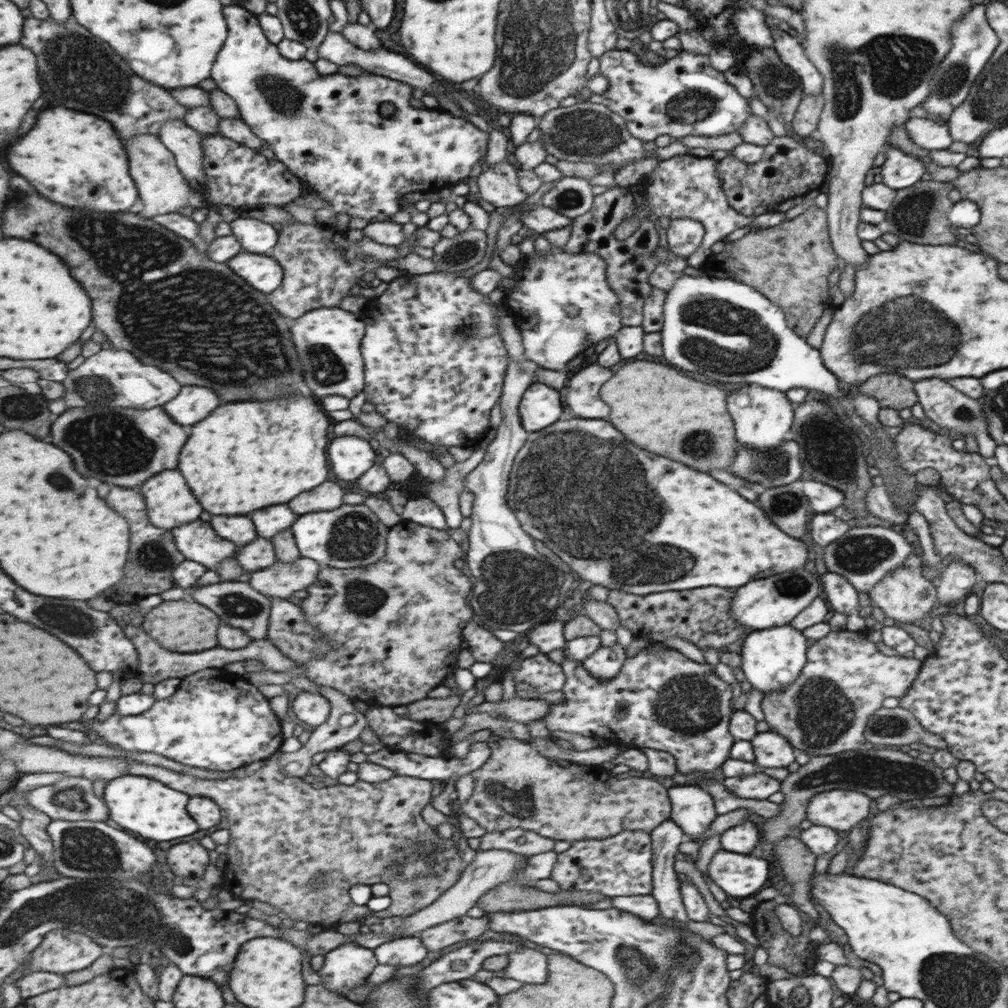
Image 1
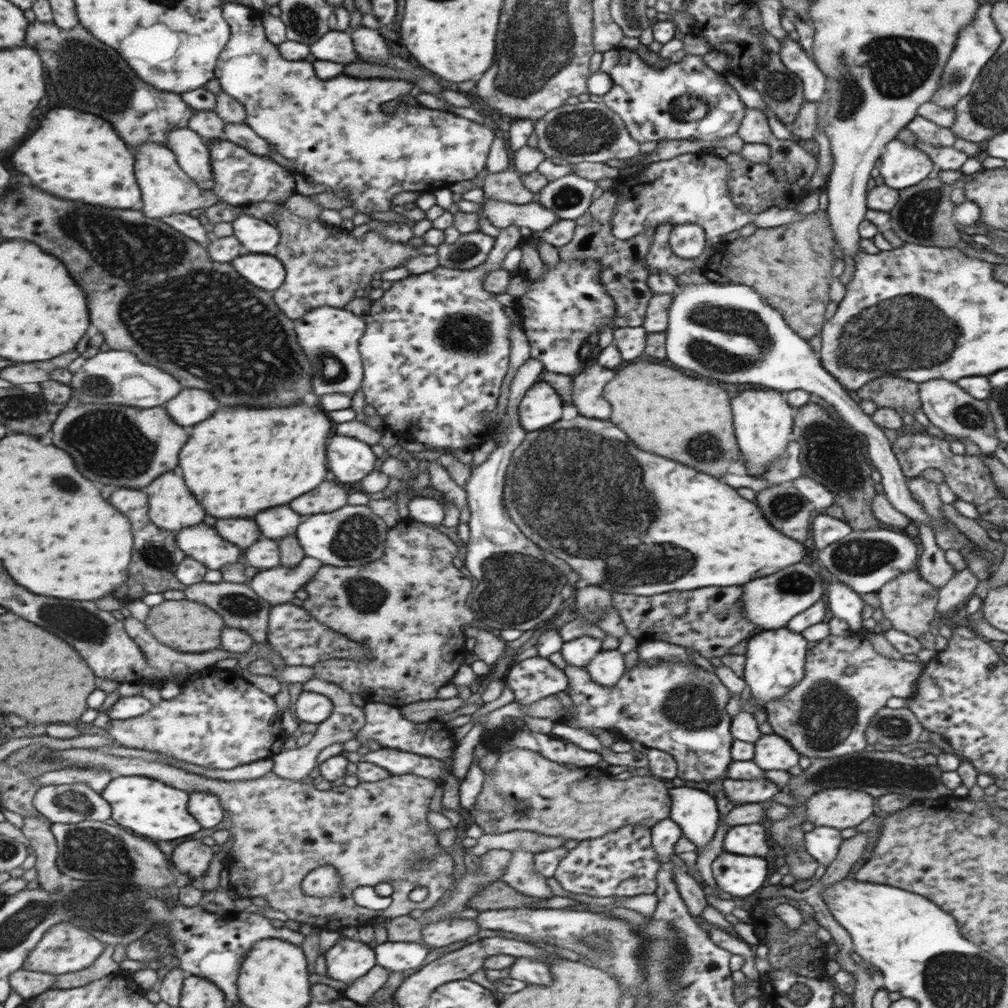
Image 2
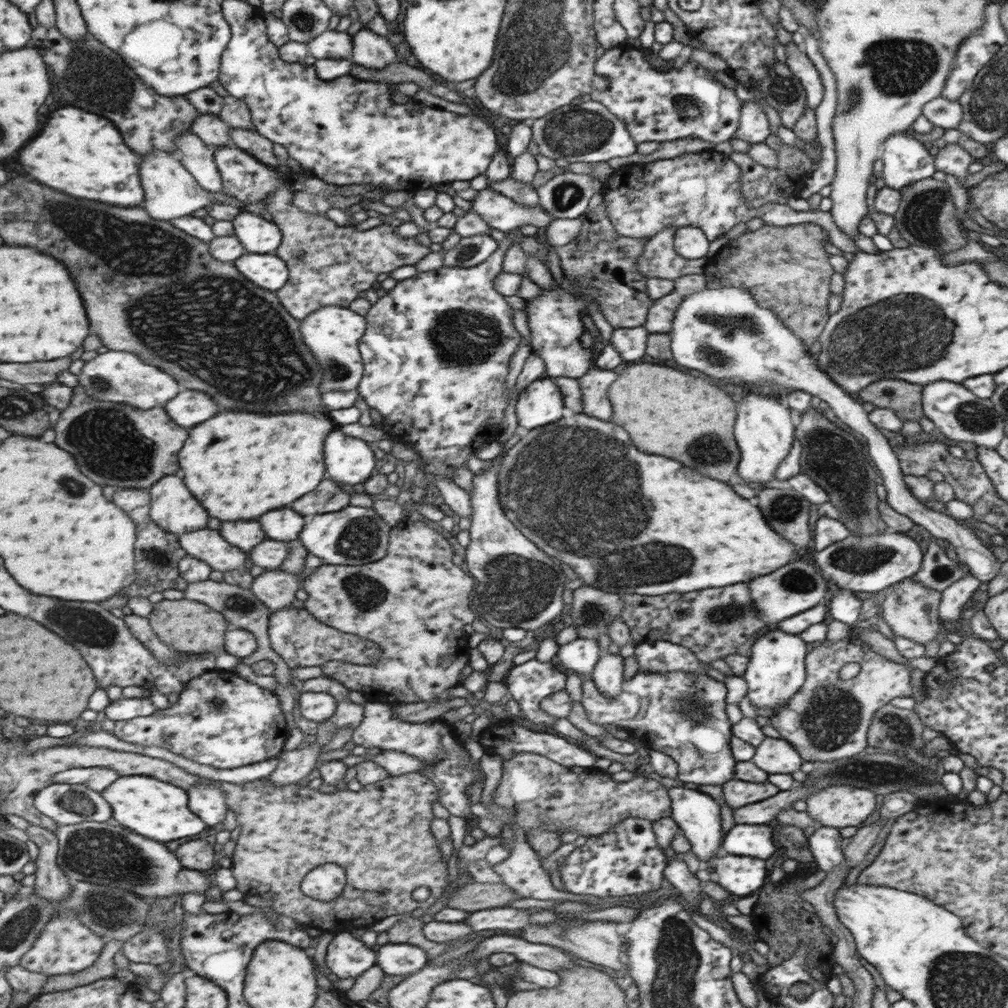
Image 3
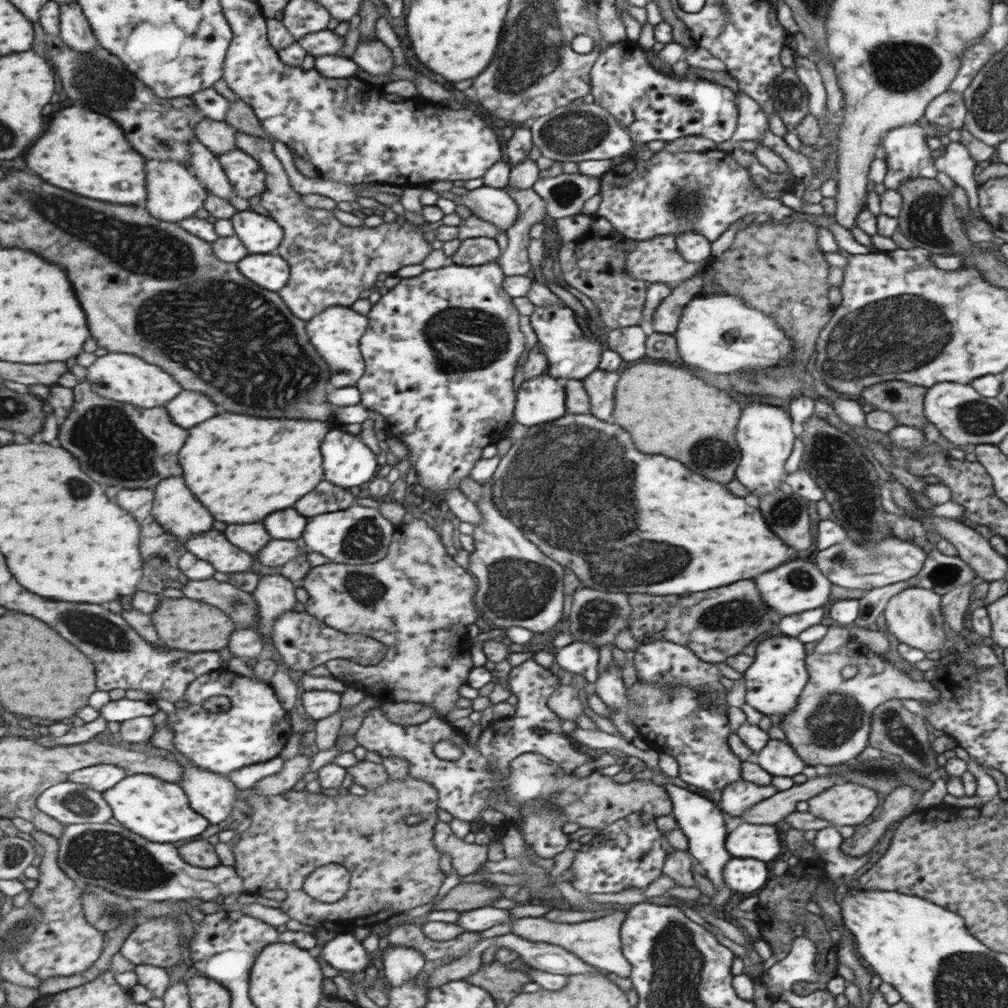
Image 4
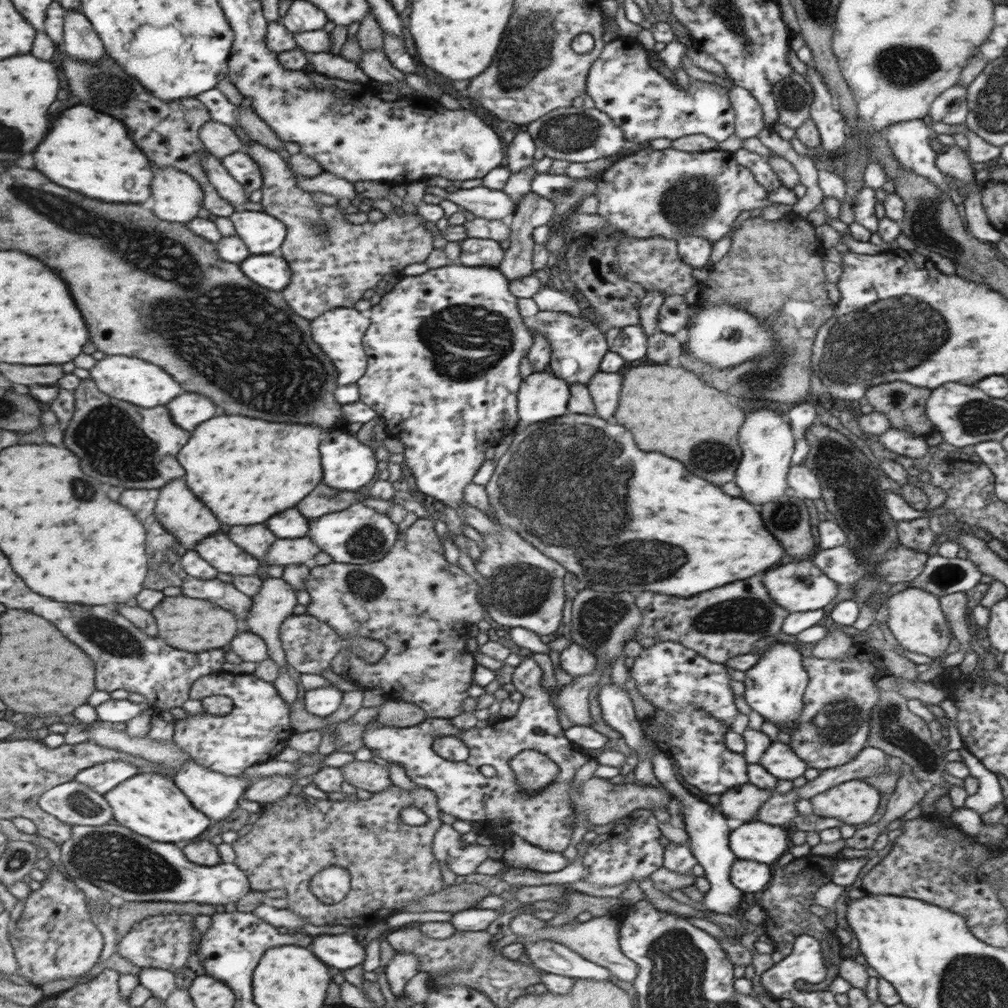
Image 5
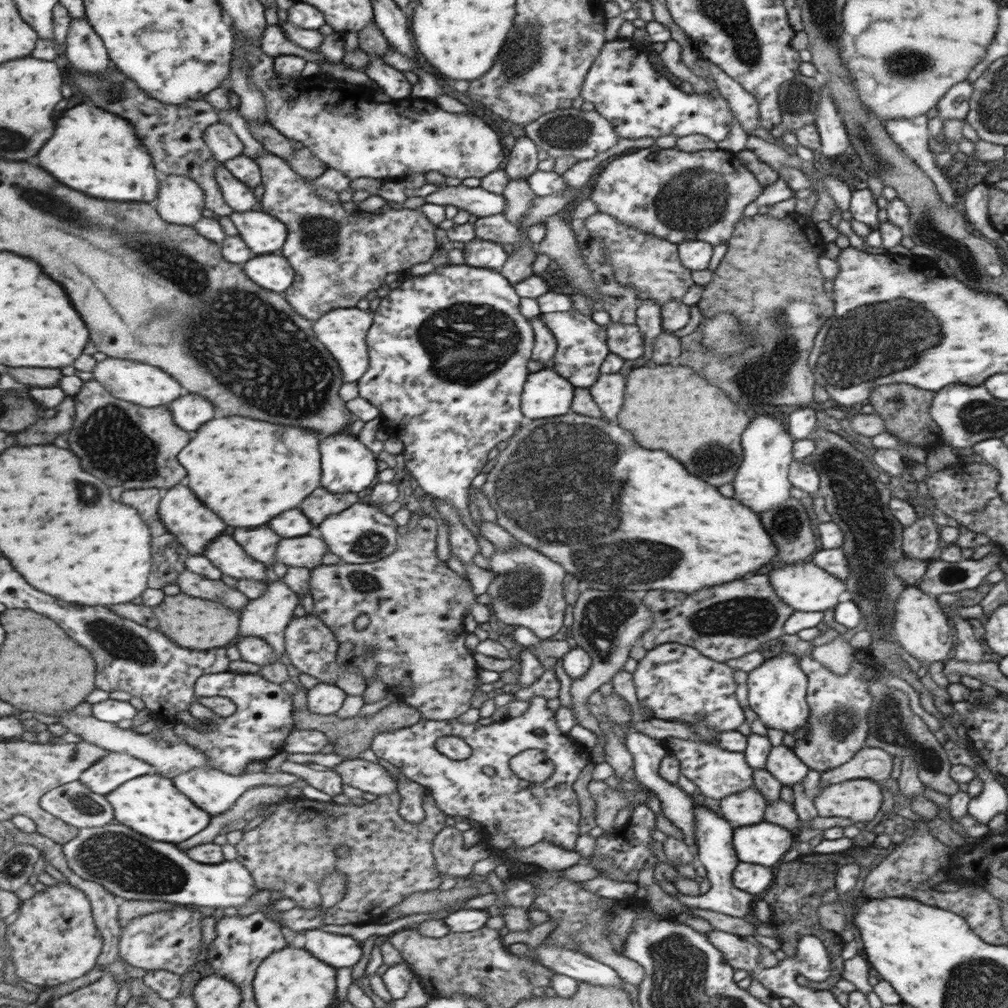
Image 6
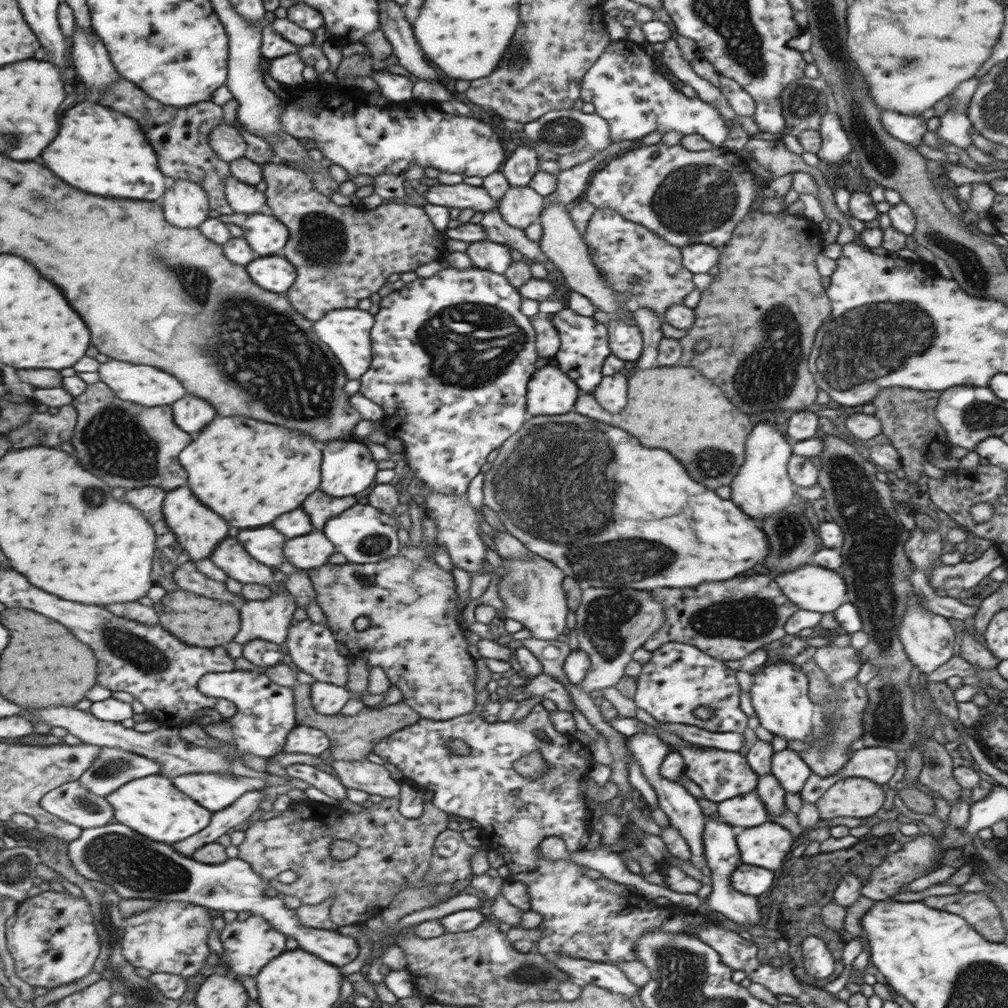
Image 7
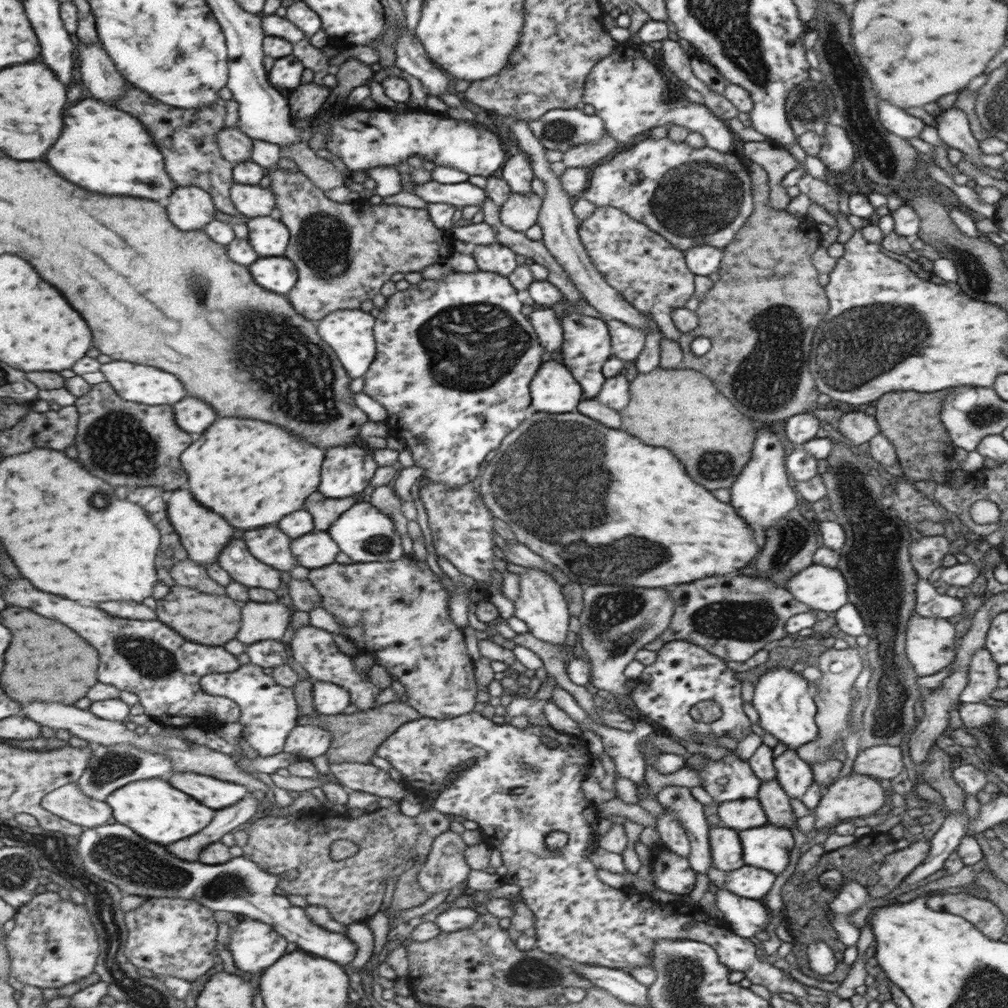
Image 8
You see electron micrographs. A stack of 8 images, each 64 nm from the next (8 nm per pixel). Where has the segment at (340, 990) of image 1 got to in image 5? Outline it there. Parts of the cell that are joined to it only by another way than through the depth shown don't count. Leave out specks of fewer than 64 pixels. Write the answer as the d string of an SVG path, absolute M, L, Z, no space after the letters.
M342 933L311 937L313 941L310 948L330 966L344 971L348 968L354 968L354 966L360 966L364 962L364 948L356 940L355 935Z

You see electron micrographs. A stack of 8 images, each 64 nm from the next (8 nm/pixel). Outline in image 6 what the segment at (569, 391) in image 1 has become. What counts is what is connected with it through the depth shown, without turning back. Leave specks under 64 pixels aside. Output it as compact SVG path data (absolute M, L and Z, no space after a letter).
M602 374L600 382L596 382L594 388L590 388L594 402L600 406L604 418L612 420L624 402L624 376L620 374Z

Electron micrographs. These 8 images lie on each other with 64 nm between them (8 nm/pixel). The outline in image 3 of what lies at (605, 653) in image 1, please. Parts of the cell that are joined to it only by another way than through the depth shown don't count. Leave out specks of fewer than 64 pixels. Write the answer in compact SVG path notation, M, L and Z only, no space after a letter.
M608 654L596 662L591 676L602 694L615 697L621 691L622 681L624 681L623 672L622 656Z

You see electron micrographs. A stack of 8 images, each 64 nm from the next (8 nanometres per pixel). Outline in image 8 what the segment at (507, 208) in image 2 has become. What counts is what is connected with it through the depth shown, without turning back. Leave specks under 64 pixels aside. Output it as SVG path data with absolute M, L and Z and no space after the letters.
M436 181L415 184L414 194L426 203L451 204L463 208L471 204L482 206L487 201L485 189L472 185L469 181L458 184L440 184Z

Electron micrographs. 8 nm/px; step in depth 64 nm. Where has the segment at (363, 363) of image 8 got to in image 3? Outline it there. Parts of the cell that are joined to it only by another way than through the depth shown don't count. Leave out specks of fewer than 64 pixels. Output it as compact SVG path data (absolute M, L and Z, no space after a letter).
M325 306L311 316L302 322L302 326L308 346L326 372L326 382L321 386L324 394L336 390L354 390L362 378L363 357L362 352L358 352L358 342L362 340L364 330L367 330L367 319L342 306Z

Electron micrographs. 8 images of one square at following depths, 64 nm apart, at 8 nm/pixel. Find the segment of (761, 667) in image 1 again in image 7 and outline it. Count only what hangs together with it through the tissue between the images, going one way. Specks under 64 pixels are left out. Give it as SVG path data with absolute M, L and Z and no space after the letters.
M777 662L756 671L752 676L749 695L759 724L774 736L782 736L787 741L804 742L806 736L812 734L812 712L815 705L808 694L808 679L806 673L789 662Z

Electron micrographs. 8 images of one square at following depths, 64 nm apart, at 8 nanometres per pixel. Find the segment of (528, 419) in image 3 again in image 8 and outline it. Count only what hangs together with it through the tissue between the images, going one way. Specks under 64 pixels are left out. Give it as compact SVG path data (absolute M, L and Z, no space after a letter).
M544 362L540 378L532 383L531 411L552 414L571 413L578 409L584 399L583 389L576 382L568 367Z

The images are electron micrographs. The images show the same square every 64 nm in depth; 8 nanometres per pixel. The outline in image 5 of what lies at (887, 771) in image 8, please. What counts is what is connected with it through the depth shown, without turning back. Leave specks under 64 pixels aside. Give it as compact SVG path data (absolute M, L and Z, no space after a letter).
M865 747L861 752L855 757L854 761L847 762L846 765L840 765L837 767L832 767L831 769L826 769L820 771L817 778L812 781L808 781L803 786L790 790L788 794L777 794L774 792L771 799L764 802L762 808L756 813L755 820L760 822L772 823L776 826L792 826L793 818L798 815L796 807L796 801L800 799L806 799L806 801L816 797L816 795L829 790L829 788L838 786L839 784L860 779L862 777L877 775L881 773L884 769L888 769L886 765L886 759L888 755L880 749L874 747Z

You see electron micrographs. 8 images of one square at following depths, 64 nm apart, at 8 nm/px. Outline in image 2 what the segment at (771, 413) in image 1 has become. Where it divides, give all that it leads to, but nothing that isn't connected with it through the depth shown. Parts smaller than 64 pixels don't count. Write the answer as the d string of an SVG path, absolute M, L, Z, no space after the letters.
M744 390L732 398L736 438L744 451L747 475L758 477L769 470L770 463L785 452L792 432L792 408L776 390Z

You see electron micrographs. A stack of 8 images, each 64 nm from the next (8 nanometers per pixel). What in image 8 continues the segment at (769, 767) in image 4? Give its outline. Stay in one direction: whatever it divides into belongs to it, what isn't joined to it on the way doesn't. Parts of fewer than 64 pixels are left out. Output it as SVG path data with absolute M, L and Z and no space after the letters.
M787 749L773 758L776 780L790 798L801 800L814 779L814 768L798 757L795 750Z

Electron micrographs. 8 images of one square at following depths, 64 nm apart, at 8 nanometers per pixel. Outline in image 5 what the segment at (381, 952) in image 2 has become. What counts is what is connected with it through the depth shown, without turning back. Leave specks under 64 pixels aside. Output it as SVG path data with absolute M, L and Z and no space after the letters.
M400 952L385 966L385 973L390 991L398 998L404 994L404 986L412 976L419 972L420 959L412 953Z

